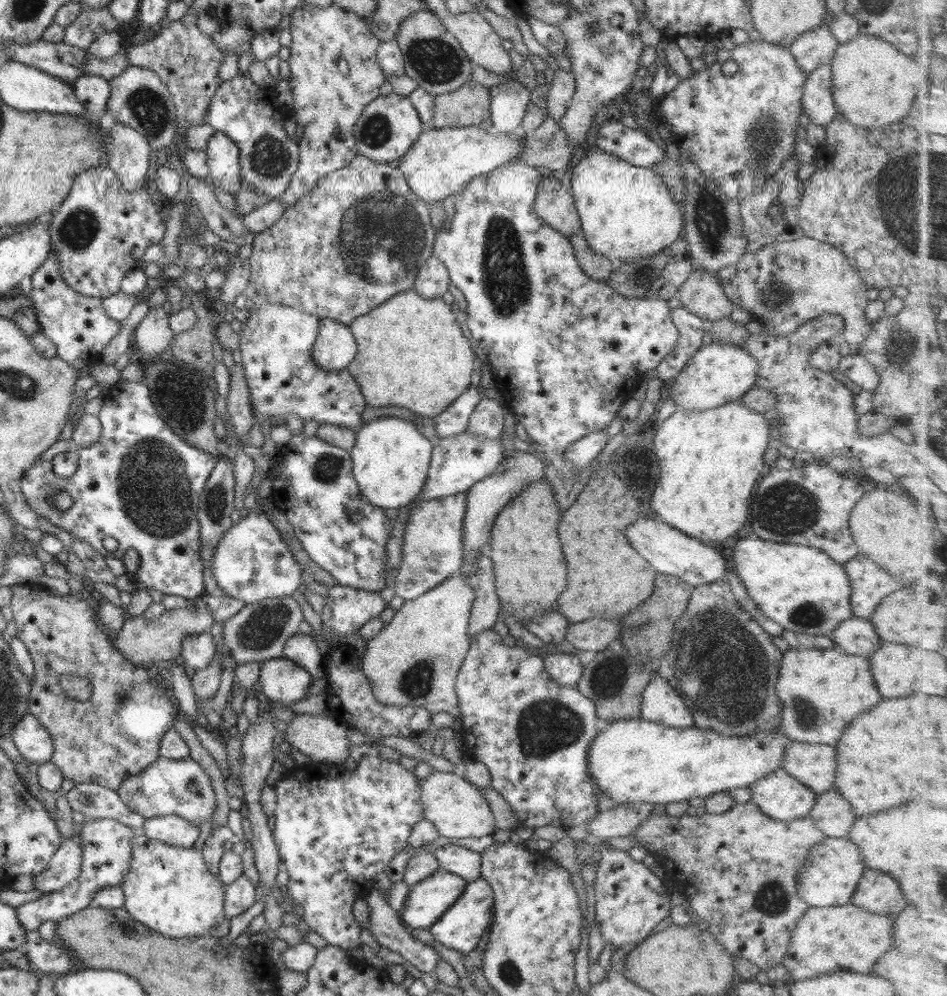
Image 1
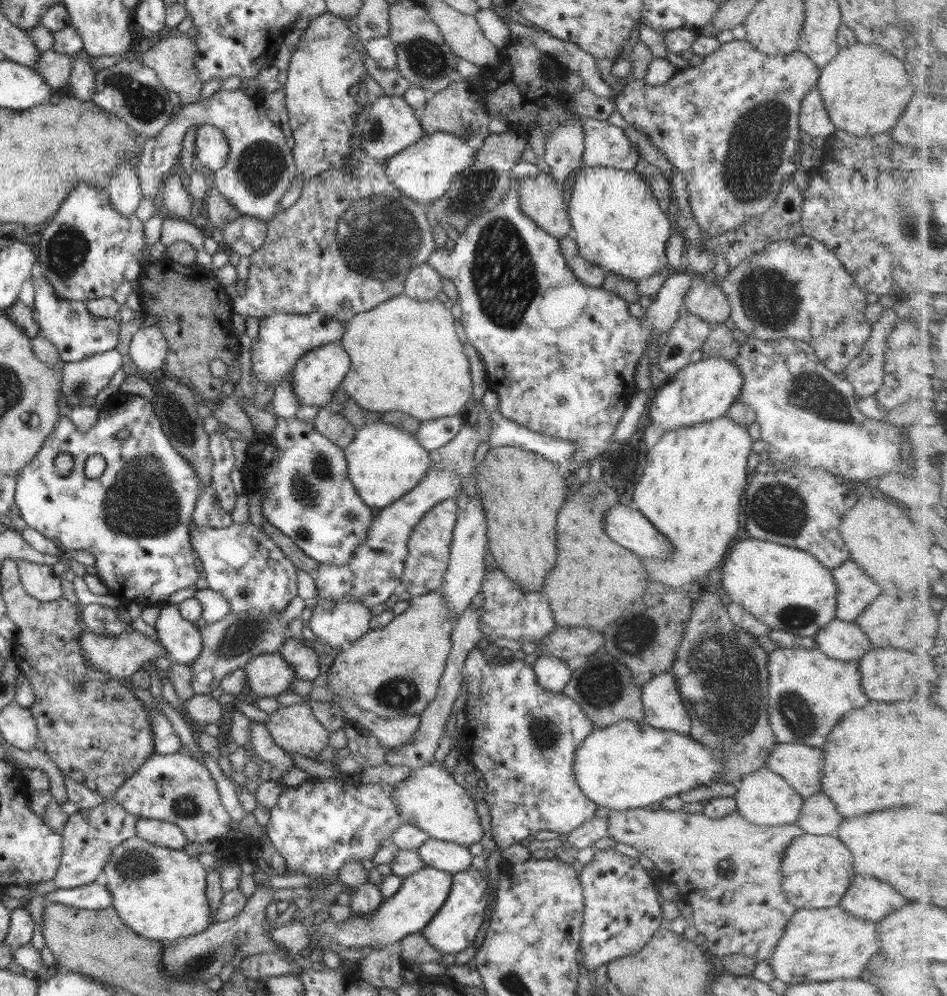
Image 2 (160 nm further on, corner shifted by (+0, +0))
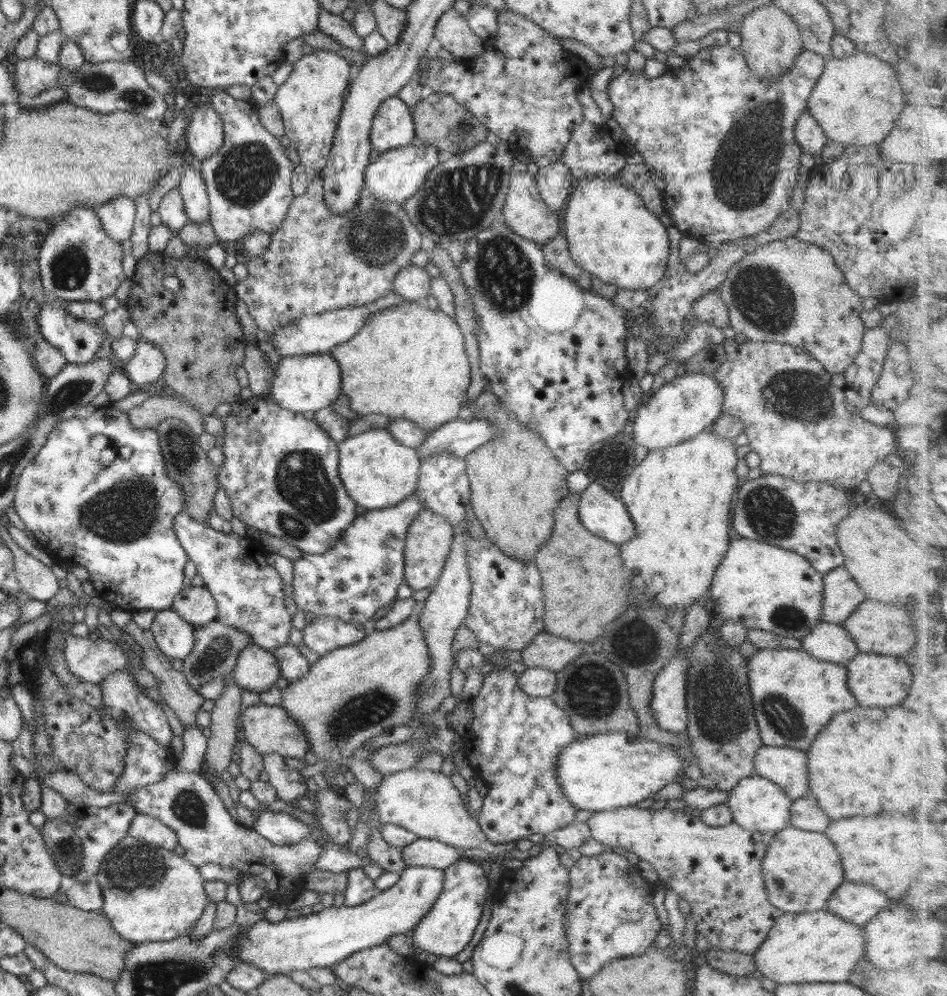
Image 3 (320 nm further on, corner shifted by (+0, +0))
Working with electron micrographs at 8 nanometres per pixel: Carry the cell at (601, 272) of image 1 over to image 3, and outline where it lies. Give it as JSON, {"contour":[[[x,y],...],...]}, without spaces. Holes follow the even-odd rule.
{"contour":[[[559,234],[544,243],[544,261],[550,268],[559,270],[564,276],[571,278],[585,291],[590,291],[591,274],[580,268],[570,257],[568,240],[564,234]]]}

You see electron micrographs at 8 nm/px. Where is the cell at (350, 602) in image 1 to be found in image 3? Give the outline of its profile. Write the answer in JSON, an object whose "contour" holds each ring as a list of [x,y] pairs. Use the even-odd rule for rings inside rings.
{"contour":[[[318,616],[303,628],[304,644],[320,657],[330,651],[356,644],[365,636],[363,624],[344,622],[329,616]]]}

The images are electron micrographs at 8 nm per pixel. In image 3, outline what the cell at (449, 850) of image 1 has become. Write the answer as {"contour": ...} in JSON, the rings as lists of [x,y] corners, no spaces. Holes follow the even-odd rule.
{"contour":[[[418,837],[401,848],[402,860],[408,867],[429,866],[444,871],[451,864],[464,858],[461,850],[439,840]]]}

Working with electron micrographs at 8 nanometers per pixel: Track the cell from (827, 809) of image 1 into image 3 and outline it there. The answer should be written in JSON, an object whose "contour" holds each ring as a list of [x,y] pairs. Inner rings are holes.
{"contour":[[[811,796],[793,800],[790,806],[790,825],[808,832],[823,833],[830,824],[830,818],[822,812],[818,801]]]}

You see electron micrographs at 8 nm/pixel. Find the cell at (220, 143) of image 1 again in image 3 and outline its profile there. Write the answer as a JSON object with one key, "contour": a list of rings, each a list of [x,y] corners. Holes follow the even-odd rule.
{"contour":[[[204,100],[198,102],[184,133],[184,147],[190,148],[197,162],[210,158],[222,146],[223,127],[212,103]]]}

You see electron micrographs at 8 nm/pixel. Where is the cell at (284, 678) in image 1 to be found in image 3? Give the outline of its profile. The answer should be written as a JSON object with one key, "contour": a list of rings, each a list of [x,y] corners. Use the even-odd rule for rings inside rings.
{"contour":[[[256,644],[245,646],[238,653],[232,678],[242,690],[260,694],[274,686],[280,677],[280,665],[273,653]]]}

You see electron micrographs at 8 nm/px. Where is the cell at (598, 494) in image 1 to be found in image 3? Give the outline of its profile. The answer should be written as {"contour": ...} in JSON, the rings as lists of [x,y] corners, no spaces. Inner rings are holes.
{"contour":[[[569,493],[554,510],[554,530],[548,542],[536,552],[536,568],[542,576],[544,592],[543,630],[572,642],[594,642],[620,608],[626,608],[628,582],[624,580],[620,550],[616,544],[592,534],[581,522],[577,508],[580,493]]]}

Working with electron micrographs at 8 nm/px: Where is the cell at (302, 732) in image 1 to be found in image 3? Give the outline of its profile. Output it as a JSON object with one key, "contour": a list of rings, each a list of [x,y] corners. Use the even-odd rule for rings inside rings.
{"contour":[[[264,703],[248,706],[244,708],[240,722],[242,722],[244,741],[262,755],[274,752],[280,756],[303,760],[306,752],[310,751],[310,743],[306,739],[304,729],[284,711],[282,706],[267,706]]]}

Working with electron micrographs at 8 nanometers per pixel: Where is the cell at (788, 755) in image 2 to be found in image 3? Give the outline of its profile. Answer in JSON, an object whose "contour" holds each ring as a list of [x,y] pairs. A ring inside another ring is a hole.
{"contour":[[[762,745],[753,761],[755,774],[777,784],[791,800],[809,796],[808,757],[805,751]]]}

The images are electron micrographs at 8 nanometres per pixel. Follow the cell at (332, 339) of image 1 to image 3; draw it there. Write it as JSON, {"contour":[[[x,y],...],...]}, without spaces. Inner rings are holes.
{"contour":[[[329,353],[281,357],[273,373],[269,396],[278,406],[295,413],[329,407],[342,394],[341,370]]]}

